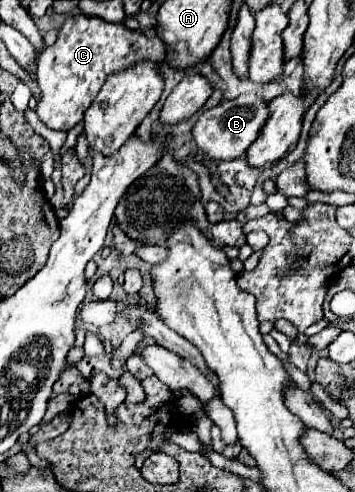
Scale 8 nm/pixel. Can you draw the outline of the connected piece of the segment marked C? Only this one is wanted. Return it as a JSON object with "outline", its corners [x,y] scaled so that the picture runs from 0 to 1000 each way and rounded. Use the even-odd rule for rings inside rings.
{"outline":[[[194,33],[166,61],[161,85],[104,118],[104,171],[115,179],[104,236],[144,264],[200,264],[234,244],[296,159],[397,122],[470,126],[470,93],[442,73],[431,73],[425,93],[425,81],[397,61],[363,61],[346,49],[313,49],[273,33]]]}

